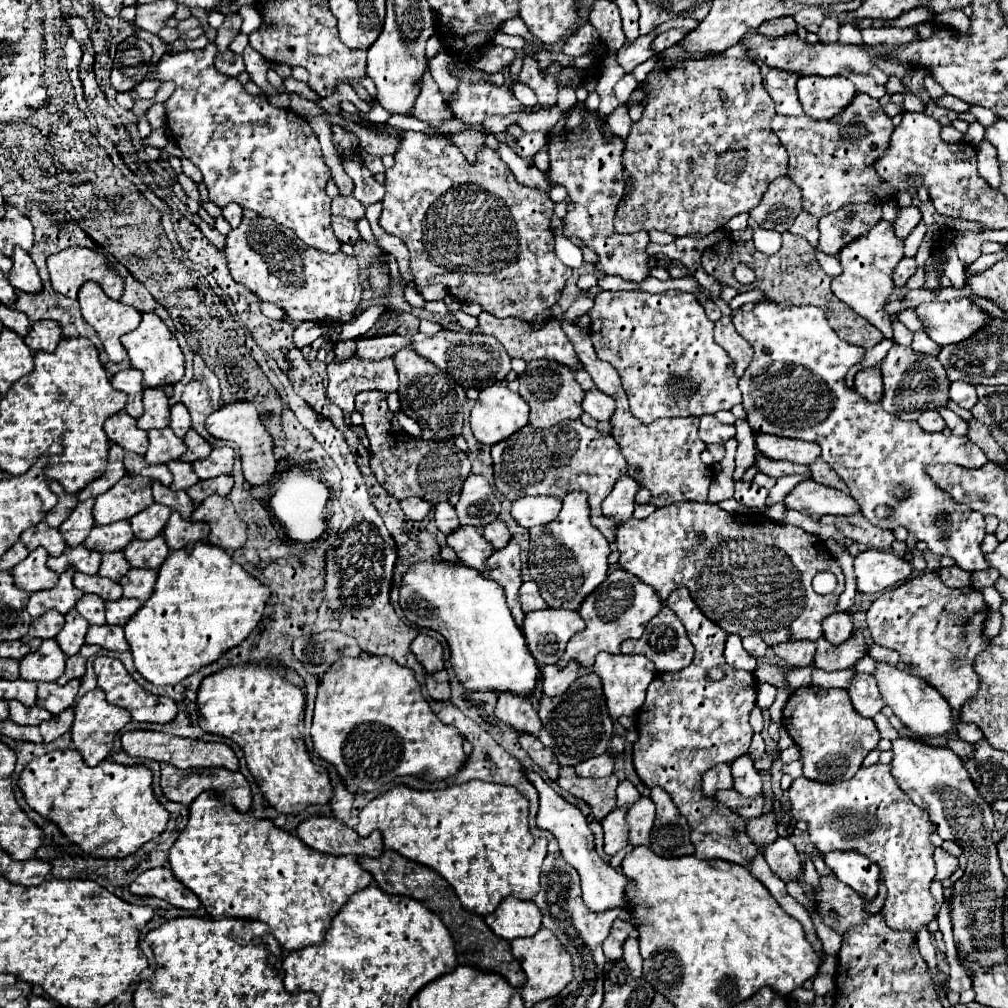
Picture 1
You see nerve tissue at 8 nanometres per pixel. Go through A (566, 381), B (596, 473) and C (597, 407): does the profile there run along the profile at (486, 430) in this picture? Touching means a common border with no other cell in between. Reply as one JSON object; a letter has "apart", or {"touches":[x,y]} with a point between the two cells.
{"A":{"touches":[527,403]},"B":{"touches":[510,435]},"C":"apart"}

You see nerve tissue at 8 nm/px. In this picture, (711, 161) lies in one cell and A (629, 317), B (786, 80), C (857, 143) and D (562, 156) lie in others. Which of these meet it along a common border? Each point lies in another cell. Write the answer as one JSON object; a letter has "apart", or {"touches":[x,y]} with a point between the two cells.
{"A":"apart","B":{"touches":[764,85]},"C":{"touches":[780,142]},"D":{"touches":[614,219]}}

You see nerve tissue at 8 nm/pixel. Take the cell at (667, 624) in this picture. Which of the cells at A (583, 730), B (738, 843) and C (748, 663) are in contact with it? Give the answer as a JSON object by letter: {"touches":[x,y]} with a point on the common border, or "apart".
{"A":"apart","B":{"touches":[687,637]},"C":"apart"}

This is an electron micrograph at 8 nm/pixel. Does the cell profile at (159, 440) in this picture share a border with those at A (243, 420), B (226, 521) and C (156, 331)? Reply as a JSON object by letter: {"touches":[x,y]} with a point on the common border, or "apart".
{"A":"apart","B":"apart","C":"apart"}

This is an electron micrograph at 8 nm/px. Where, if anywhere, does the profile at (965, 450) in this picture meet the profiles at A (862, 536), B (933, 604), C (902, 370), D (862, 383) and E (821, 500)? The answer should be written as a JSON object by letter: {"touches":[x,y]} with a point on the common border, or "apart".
{"A":{"touches":[872,523]},"B":"apart","C":{"touches":[894,415]},"D":{"touches":[864,397]},"E":{"touches":[855,502]}}

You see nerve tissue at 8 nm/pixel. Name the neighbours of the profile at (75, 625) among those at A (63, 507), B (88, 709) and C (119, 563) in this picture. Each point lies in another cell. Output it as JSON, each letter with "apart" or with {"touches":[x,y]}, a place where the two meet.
{"A":"apart","B":"apart","C":"apart"}

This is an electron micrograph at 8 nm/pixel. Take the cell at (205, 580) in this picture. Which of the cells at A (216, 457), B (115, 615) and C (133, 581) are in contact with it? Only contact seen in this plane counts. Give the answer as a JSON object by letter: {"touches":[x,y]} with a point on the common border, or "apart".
{"A":"apart","B":{"touches":[133,615]},"C":{"touches":[154,587]}}

